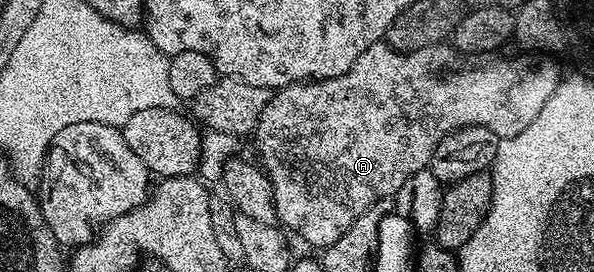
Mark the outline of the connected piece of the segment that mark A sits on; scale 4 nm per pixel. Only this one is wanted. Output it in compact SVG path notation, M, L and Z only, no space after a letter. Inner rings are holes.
M381 41L370 45L370 49L366 49L366 53L362 53L362 57L358 57L358 61L354 61L351 69L338 77L317 79L306 83L291 83L289 87L279 88L266 105L266 109L262 109L262 117L258 117L258 125L254 132L256 151L260 154L261 159L259 162L272 186L277 220L293 236L295 236L294 234L301 235L310 246L317 247L317 249L329 247L334 245L334 241L338 241L338 237L342 237L342 233L346 233L346 229L350 229L350 225L354 225L354 221L358 221L358 217L362 217L362 213L366 213L366 209L370 209L370 205L383 199L392 199L398 193L398 189L402 189L402 185L411 183L419 171L425 170L432 162L434 149L451 131L457 131L463 127L485 127L490 129L490 133L496 135L497 140L509 139L522 133L522 129L526 129L526 125L530 125L534 121L534 117L538 117L538 113L542 113L542 105L546 105L546 101L550 101L550 97L554 97L554 91L558 89L562 72L548 60L551 59L548 57L528 58L532 60L523 59L523 57L492 58L496 57L488 53L465 55L464 52L456 50L455 46L449 45L447 42L405 53L395 51L387 41Z

